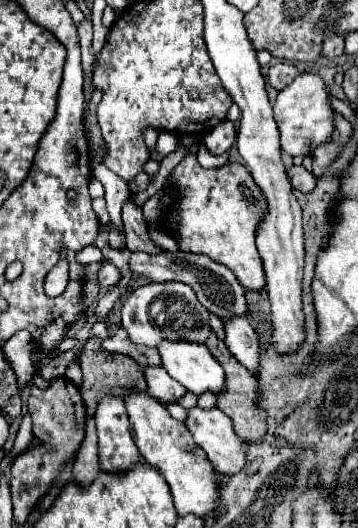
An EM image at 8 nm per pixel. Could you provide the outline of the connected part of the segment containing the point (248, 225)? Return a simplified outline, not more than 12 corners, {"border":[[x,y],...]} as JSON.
{"border":[[243,164],[171,170],[161,226],[265,288],[263,194]]}

